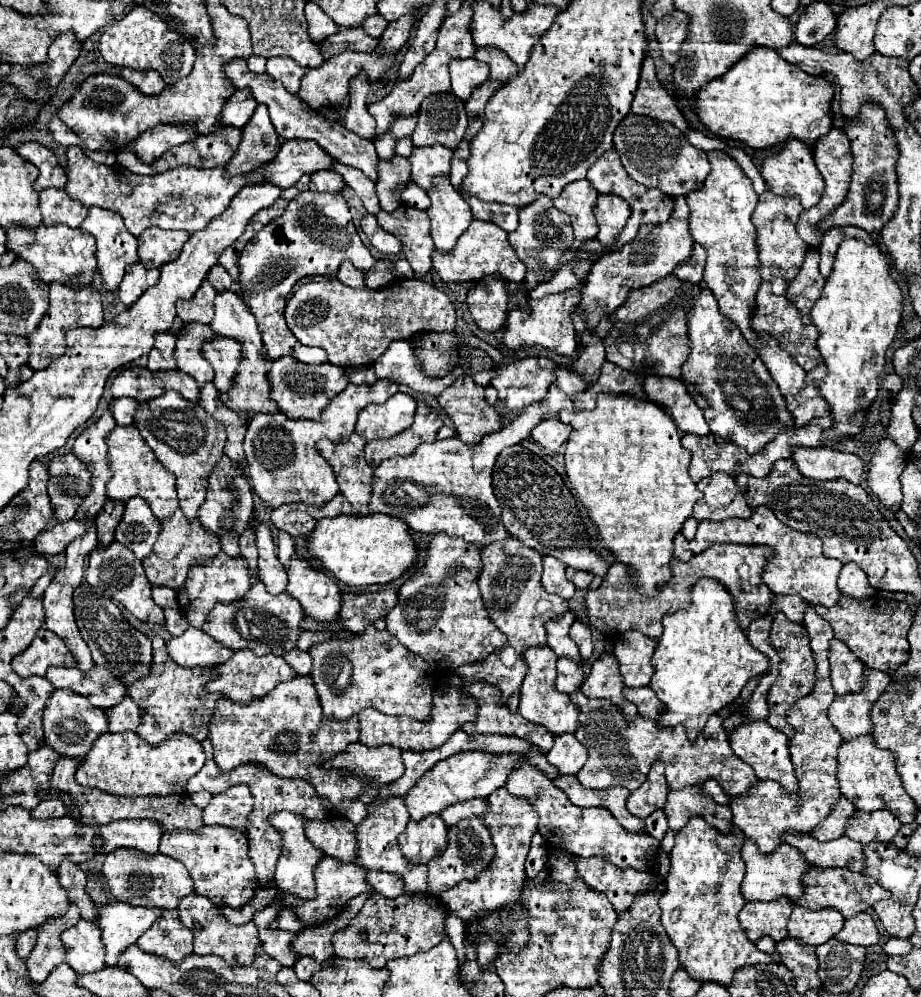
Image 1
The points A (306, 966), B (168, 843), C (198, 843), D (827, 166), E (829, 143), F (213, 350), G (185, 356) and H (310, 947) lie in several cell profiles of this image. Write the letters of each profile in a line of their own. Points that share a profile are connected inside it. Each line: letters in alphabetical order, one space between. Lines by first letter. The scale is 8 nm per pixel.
A
B C
D E
F
G
H

